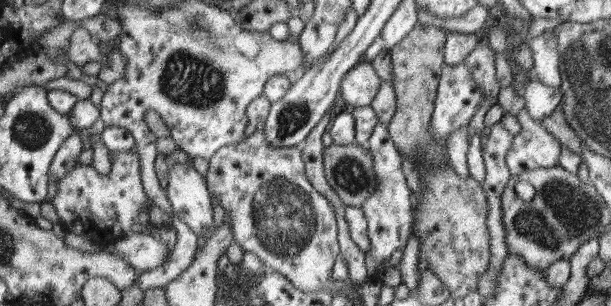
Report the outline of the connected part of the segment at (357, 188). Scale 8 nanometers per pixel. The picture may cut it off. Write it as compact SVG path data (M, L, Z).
M355 142L342 146L333 143L328 148L324 148L322 156L327 183L346 206L362 207L377 192L380 182L374 169L375 157L367 146L356 145Z

